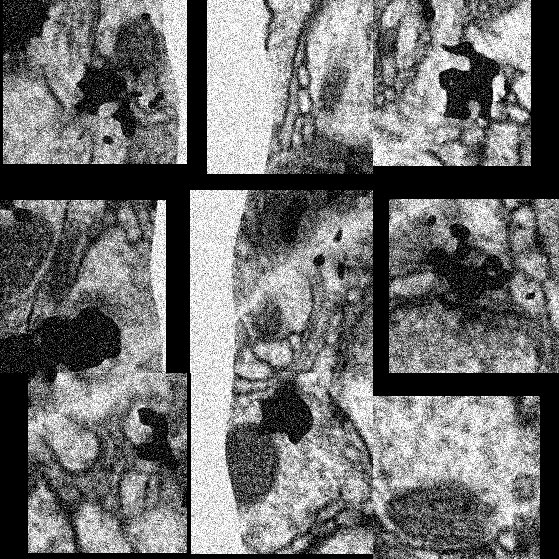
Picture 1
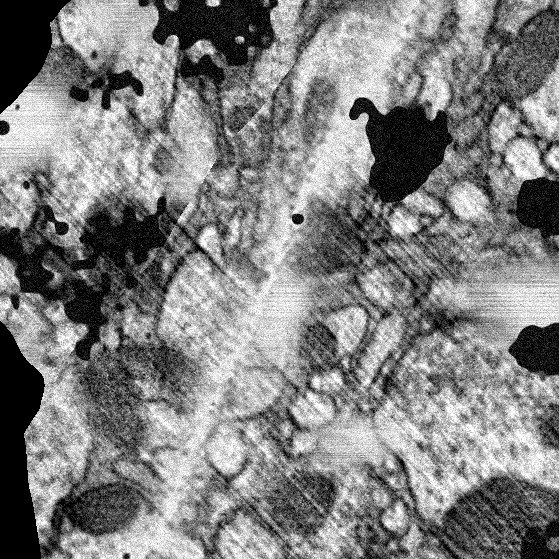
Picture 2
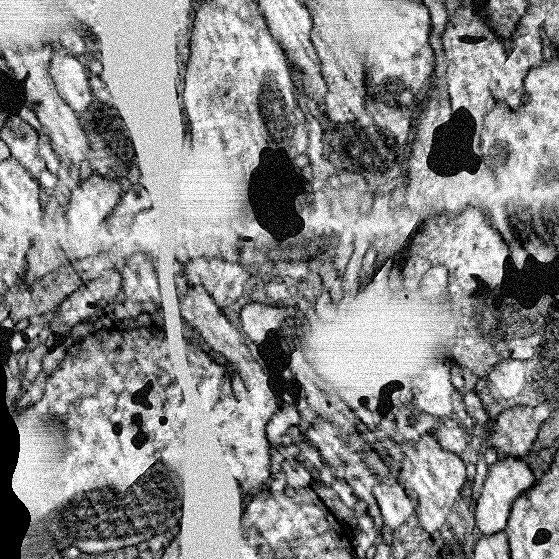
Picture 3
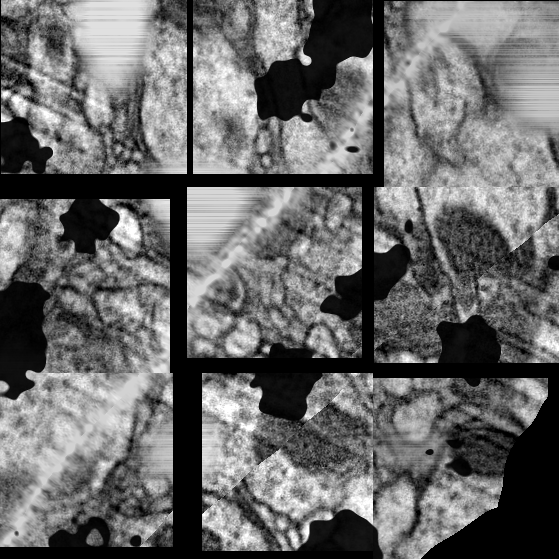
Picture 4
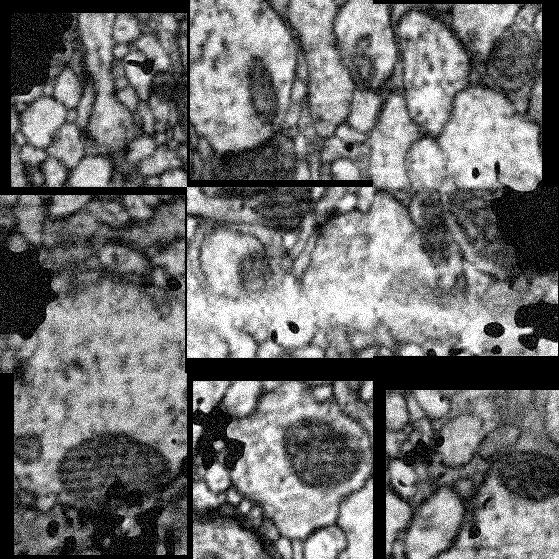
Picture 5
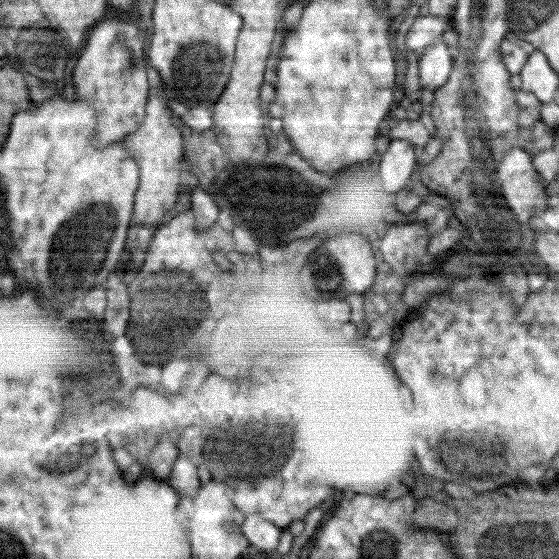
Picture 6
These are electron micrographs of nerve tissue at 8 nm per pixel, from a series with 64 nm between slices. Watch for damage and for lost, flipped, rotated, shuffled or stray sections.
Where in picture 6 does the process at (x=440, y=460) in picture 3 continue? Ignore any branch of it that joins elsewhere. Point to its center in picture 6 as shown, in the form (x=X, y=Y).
(x=213, y=527)

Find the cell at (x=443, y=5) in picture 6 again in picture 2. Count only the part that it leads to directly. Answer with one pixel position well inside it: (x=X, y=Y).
(x=451, y=51)

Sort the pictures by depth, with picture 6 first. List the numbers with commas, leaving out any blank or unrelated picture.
6, 4, 1, 5, 2, 3

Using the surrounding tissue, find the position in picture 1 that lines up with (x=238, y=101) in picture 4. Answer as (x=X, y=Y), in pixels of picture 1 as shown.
(x=327, y=60)

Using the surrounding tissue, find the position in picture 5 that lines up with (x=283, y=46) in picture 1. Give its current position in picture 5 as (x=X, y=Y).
(x=320, y=59)

